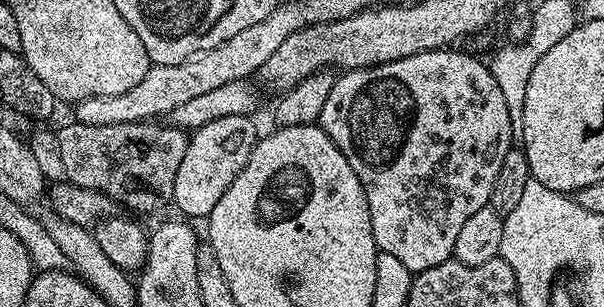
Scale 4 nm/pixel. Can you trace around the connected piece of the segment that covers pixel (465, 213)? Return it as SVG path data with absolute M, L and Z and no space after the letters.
M457 47L432 49L419 55L411 55L407 59L395 59L395 63L383 63L366 69L351 69L342 72L337 78L335 87L331 87L331 95L323 106L320 127L325 134L343 151L347 163L351 163L351 171L359 175L361 186L367 199L367 207L371 215L371 231L380 252L395 255L414 275L427 271L427 267L439 267L439 263L450 260L455 251L455 238L459 235L463 223L475 215L484 205L489 204L489 196L495 187L495 179L499 179L499 167L503 167L503 155L515 141L515 117L507 107L503 91L496 82L490 66L469 53L460 53Z

